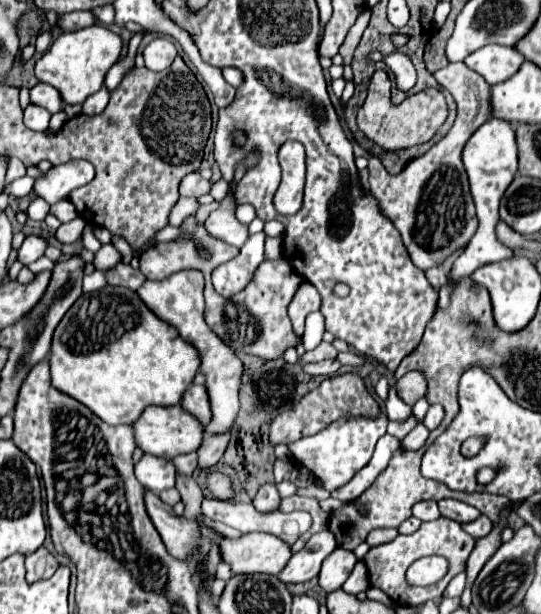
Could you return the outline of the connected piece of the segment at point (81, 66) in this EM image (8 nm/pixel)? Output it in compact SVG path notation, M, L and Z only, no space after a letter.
M100 24L76 32L62 32L54 40L52 48L36 62L36 78L58 88L66 104L82 104L90 94L98 92L104 86L104 76L120 58L120 50L122 38Z

